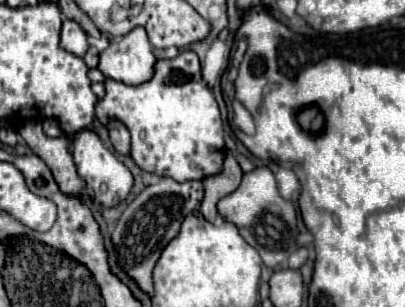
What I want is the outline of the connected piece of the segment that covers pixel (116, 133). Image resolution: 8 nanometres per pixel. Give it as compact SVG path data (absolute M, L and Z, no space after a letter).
M113 119L113 121L107 125L107 129L109 129L111 143L113 143L115 151L121 153L121 155L125 155L125 157L129 157L129 153L131 153L131 139L129 139L127 127L125 127L123 123L119 123L119 121Z

